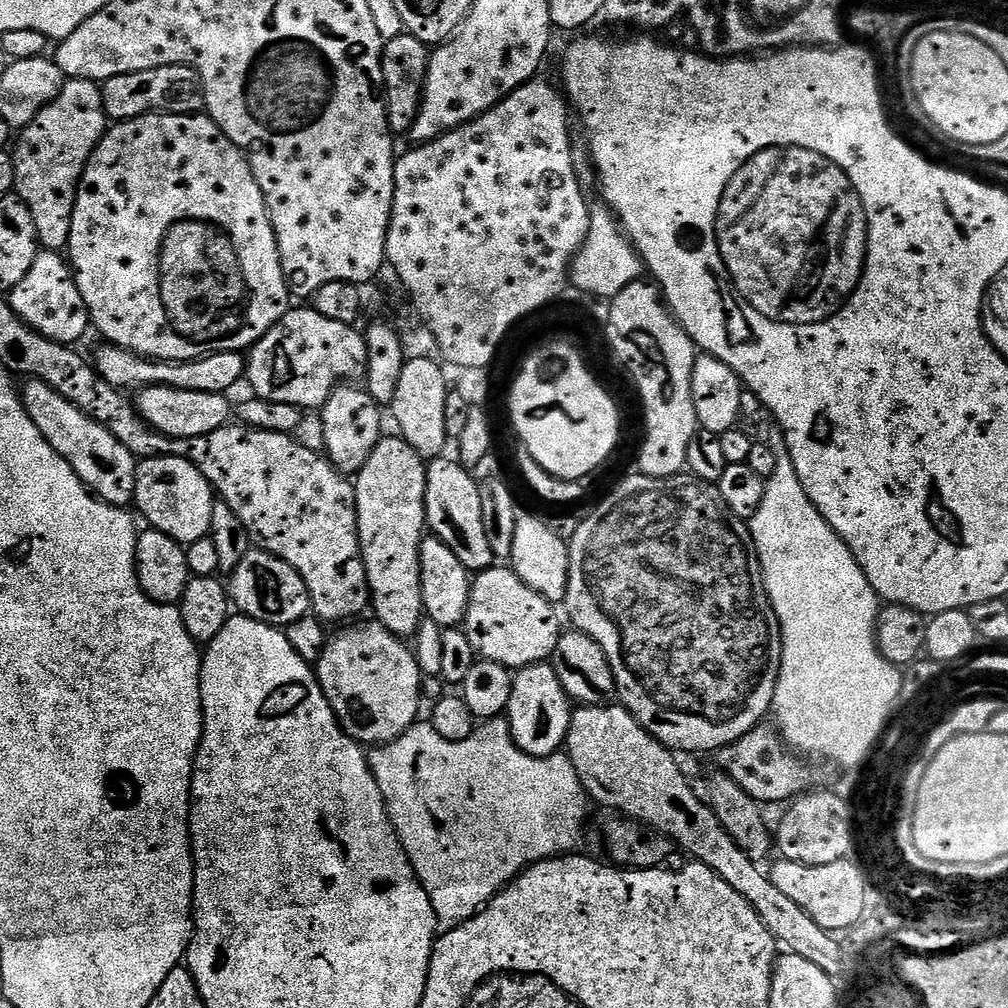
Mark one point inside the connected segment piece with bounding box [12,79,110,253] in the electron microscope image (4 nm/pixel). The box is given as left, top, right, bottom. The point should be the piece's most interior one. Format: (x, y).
(53, 152)

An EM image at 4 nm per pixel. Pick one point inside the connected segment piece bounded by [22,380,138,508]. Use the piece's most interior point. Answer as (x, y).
(108, 470)

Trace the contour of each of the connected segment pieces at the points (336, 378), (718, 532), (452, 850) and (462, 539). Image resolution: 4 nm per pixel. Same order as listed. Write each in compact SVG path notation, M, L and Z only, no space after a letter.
M311 306L293 307L275 328L252 345L246 360L247 383L252 383L256 391L253 393L259 399L270 404L289 404L301 410L323 409L336 388L365 371L366 342L356 330L351 324L322 318Z
M691 474L666 478L635 475L626 477L617 492L610 493L592 513L589 511L578 530L572 533L568 544L568 593L564 595L562 604L563 607L568 607L568 616L572 619L571 627L594 638L594 642L602 646L602 654L606 654L616 679L619 703L627 708L629 714L653 738L677 753L715 753L741 740L747 732L751 732L763 721L760 719L764 715L769 715L776 693L776 683L780 677L780 659L784 653L780 623L764 585L752 529L745 521L738 519L730 506L726 506L726 498L722 498L719 487L705 480L697 480Z
M497 718L481 723L472 736L462 742L450 742L446 738L442 738L442 734L438 734L438 730L434 730L431 723L417 722L412 725L410 730L406 730L406 734L402 734L394 742L373 747L367 753L367 757L368 765L371 766L374 778L378 782L378 790L382 790L382 798L390 822L406 850L408 861L412 863L412 869L415 870L420 885L424 887L430 898L430 906L434 906L436 923L441 929L457 928L462 926L462 922L477 916L480 909L486 907L504 885L516 879L524 869L531 867L532 864L551 860L553 856L572 854L579 849L576 847L579 846L580 839L584 836L584 823L588 820L590 797L585 792L572 761L564 754L555 756L526 754L514 742L507 719Z
M447 455L437 456L427 461L426 498L424 515L431 535L437 536L454 555L458 562L468 568L469 573L479 574L493 567L494 557L490 541L486 538L486 526L482 522L482 498L480 484L475 475L460 463L459 459L448 460Z

